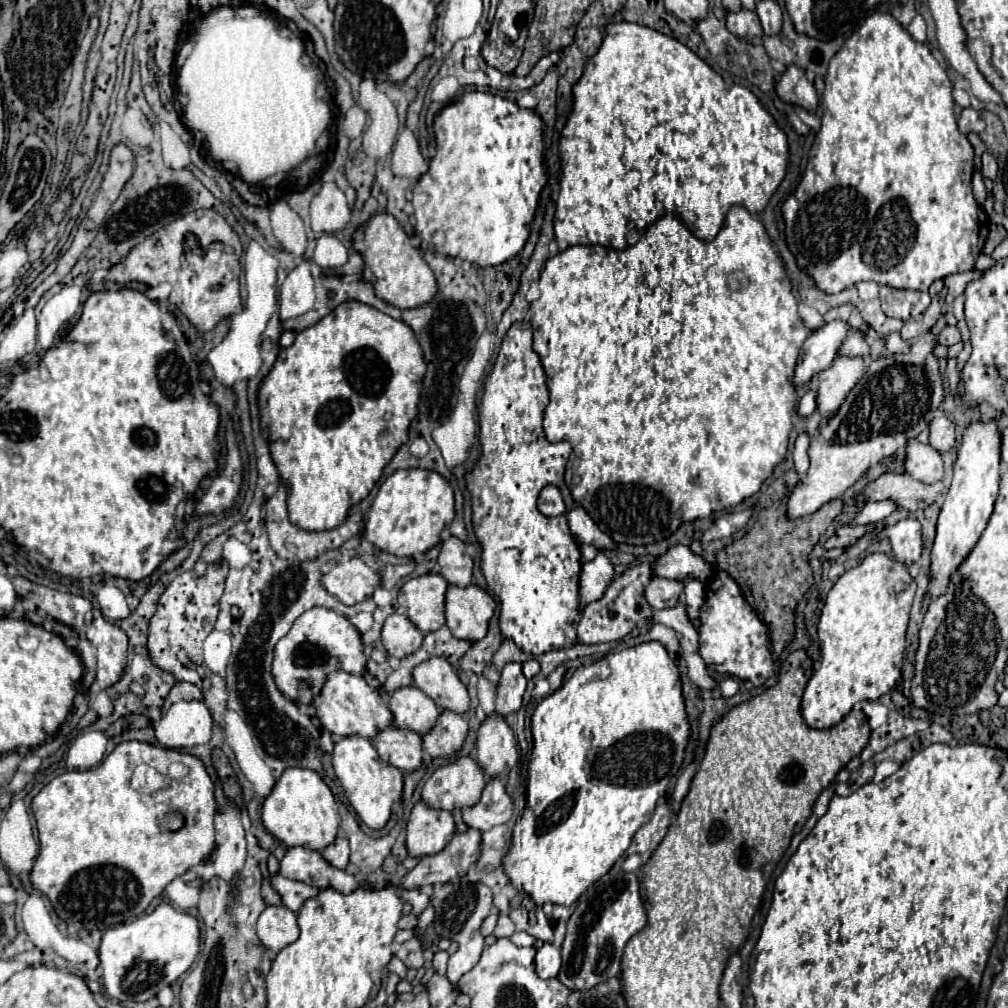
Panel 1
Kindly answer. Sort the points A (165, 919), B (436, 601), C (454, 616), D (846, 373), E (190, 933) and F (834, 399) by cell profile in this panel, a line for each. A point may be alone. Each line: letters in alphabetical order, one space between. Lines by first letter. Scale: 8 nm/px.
A E
B
C
D F

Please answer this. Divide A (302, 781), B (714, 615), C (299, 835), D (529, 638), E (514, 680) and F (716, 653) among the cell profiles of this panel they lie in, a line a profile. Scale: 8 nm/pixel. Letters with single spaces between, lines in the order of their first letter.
A C
B F
D
E

